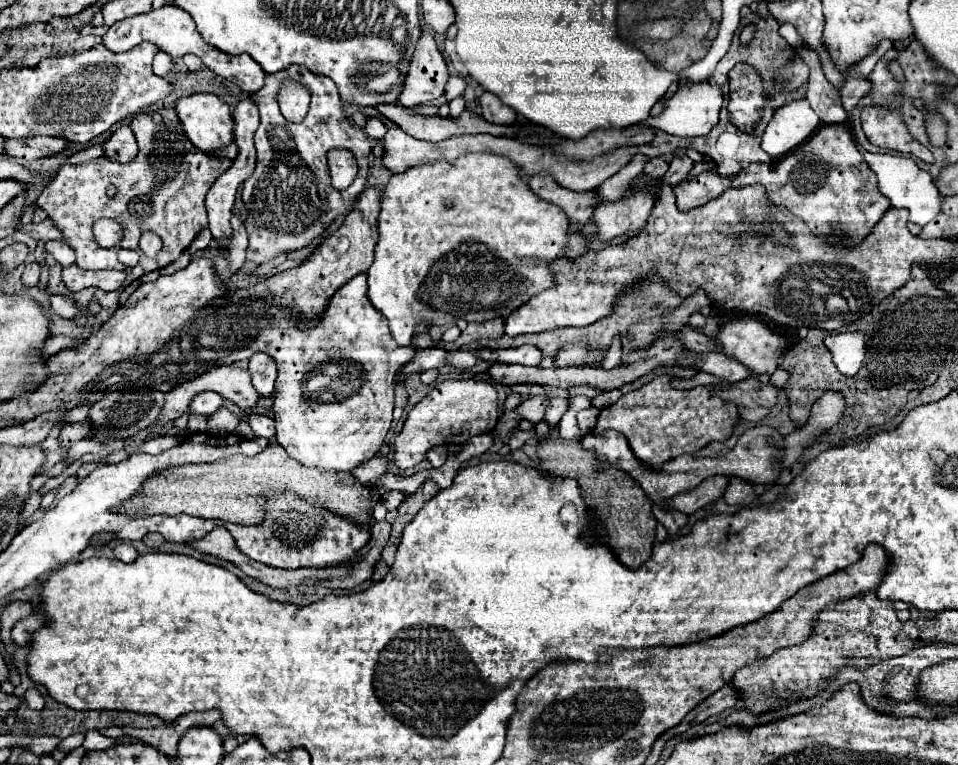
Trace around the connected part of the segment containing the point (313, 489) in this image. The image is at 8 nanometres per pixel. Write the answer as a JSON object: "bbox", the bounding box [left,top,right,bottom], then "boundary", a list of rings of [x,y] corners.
{"bbox":[119,438,371,526],"boundary":[[[275,438],[265,450],[253,457],[238,454],[213,463],[168,467],[152,474],[143,482],[143,490],[139,490],[131,502],[123,502],[119,510],[123,510],[123,514],[131,514],[131,518],[147,514],[191,514],[255,526],[265,524],[265,500],[271,494],[283,494],[285,490],[293,492],[301,500],[323,506],[333,514],[351,518],[353,522],[359,522],[359,526],[371,524],[371,510],[367,510],[369,488],[361,486],[351,472],[321,472],[303,466],[289,457]]]}

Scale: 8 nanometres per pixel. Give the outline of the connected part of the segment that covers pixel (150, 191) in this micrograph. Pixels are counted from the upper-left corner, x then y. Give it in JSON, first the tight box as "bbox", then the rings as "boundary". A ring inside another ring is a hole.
{"bbox":[37,106,231,284],"boundary":[[[175,106],[139,114],[131,120],[135,138],[139,142],[139,154],[129,164],[117,164],[103,158],[85,162],[81,166],[61,166],[53,182],[41,192],[37,206],[41,206],[49,218],[55,220],[63,232],[63,240],[75,250],[77,262],[99,262],[101,250],[93,236],[93,222],[99,218],[111,218],[121,224],[123,240],[119,246],[133,246],[139,250],[139,238],[143,230],[151,230],[161,236],[163,248],[155,258],[141,258],[135,268],[127,270],[127,284],[139,280],[143,274],[161,270],[175,262],[181,252],[189,248],[195,236],[207,228],[205,194],[221,172],[231,168],[231,160],[217,158],[197,150],[183,132],[183,126],[175,114]],[[107,186],[117,186],[117,196],[107,198]],[[87,252],[85,256],[79,256]]]}

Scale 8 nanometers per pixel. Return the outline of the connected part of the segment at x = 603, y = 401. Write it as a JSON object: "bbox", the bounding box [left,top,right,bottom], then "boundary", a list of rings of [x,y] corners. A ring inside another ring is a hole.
{"bbox":[591,389,622,410],"boundary":[[[615,389],[609,392],[602,392],[591,400],[591,404],[592,406],[602,410],[603,408],[606,408],[607,406],[617,402],[620,396],[622,396],[622,394],[619,389]]]}

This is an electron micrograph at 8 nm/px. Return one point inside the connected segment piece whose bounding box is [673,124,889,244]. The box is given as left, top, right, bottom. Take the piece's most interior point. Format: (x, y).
(844, 194)

